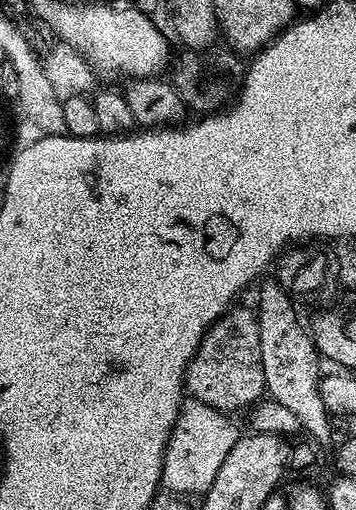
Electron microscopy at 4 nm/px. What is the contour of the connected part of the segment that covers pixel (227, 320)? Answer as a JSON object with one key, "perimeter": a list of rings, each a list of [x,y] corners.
{"perimeter":[[[239,307],[230,309],[205,332],[199,350],[189,363],[185,372],[186,393],[212,408],[232,412],[231,410],[248,409],[256,405],[266,393],[264,370],[261,358],[260,332],[257,315],[252,310]]]}

